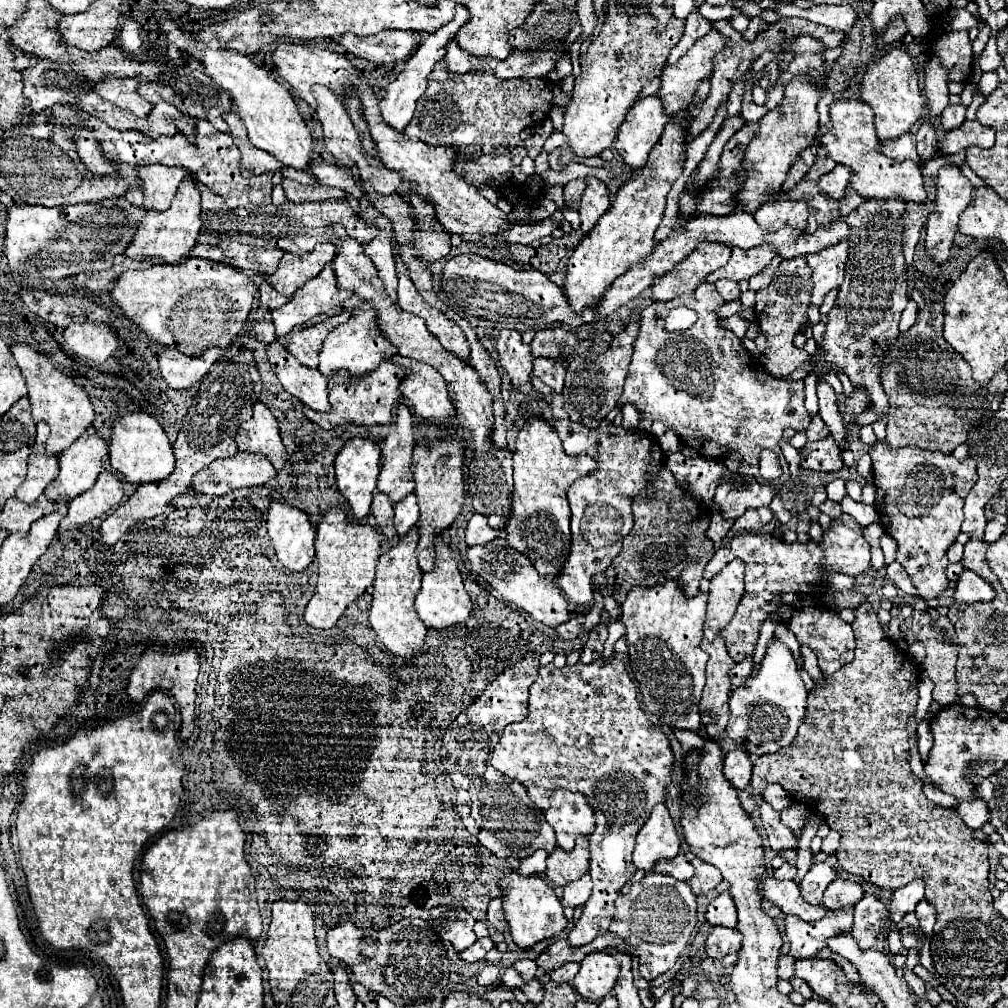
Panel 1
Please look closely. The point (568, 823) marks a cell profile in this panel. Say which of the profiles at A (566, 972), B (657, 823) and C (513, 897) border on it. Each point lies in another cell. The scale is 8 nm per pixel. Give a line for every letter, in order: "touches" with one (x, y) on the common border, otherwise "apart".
A: apart
B: apart
C: apart

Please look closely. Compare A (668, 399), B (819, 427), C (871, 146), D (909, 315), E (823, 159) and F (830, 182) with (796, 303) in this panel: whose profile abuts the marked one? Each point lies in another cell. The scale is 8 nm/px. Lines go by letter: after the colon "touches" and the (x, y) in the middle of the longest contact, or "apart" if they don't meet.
A: touches (768, 371)
B: apart
C: apart
D: apart
E: apart
F: apart

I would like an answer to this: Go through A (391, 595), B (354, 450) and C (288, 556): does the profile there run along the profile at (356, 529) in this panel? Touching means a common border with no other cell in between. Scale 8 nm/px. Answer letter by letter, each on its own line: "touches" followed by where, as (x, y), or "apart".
A: touches (376, 566)
B: touches (352, 517)
C: touches (314, 542)

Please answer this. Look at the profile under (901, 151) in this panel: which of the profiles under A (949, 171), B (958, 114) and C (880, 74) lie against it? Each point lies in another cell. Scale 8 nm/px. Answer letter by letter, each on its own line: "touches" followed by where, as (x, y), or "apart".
A: apart
B: apart
C: touches (895, 138)

